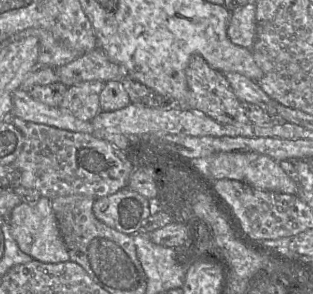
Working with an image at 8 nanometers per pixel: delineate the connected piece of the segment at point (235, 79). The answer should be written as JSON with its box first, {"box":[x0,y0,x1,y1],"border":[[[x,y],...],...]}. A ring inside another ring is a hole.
{"box":[224,72,277,118],"border":[[[235,72],[224,74],[234,94],[241,102],[258,105],[270,116],[277,118],[277,103],[271,99],[257,82]]]}

